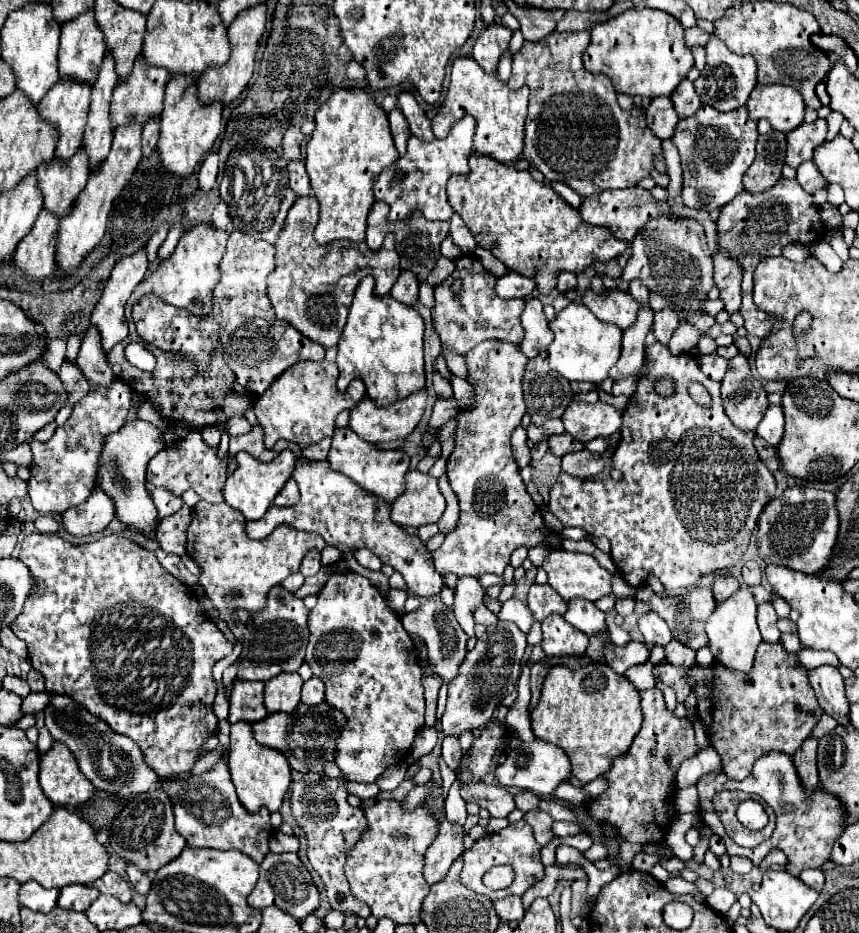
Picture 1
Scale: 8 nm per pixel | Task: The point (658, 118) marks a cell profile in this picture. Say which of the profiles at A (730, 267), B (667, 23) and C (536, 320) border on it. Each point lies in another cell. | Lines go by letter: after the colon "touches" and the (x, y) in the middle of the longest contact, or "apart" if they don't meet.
A: apart
B: touches (660, 96)
C: apart

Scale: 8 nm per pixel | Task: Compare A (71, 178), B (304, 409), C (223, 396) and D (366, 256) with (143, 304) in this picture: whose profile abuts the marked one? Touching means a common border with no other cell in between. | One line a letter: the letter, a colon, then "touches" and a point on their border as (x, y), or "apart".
A: apart
B: touches (286, 369)
C: touches (185, 361)
D: touches (274, 309)

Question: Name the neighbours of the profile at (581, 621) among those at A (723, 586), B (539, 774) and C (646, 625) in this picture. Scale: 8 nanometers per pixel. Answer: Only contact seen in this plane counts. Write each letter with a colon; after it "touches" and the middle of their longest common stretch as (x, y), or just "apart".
A: apart
B: apart
C: apart

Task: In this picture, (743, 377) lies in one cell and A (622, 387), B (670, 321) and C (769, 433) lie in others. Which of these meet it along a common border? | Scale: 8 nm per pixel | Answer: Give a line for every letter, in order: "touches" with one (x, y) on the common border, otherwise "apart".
A: apart
B: apart
C: touches (762, 417)

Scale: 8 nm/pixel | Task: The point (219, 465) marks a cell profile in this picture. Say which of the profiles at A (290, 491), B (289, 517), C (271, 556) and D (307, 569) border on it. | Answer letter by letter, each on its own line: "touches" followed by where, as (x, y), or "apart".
A: apart
B: apart
C: touches (211, 502)
D: apart

